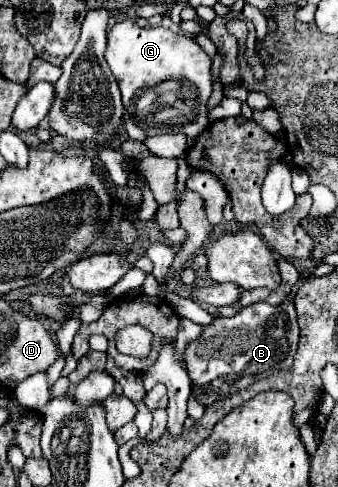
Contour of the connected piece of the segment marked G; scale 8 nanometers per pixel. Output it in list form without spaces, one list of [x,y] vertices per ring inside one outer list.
[[[121,20],[117,22],[109,36],[107,36],[107,50],[105,60],[109,62],[109,68],[113,76],[119,82],[123,106],[131,114],[133,122],[147,134],[165,134],[165,132],[183,132],[189,138],[197,138],[209,124],[209,112],[207,112],[207,100],[213,92],[213,80],[211,80],[211,58],[209,54],[189,36],[179,36],[163,26],[155,28],[141,28],[133,20]]]

